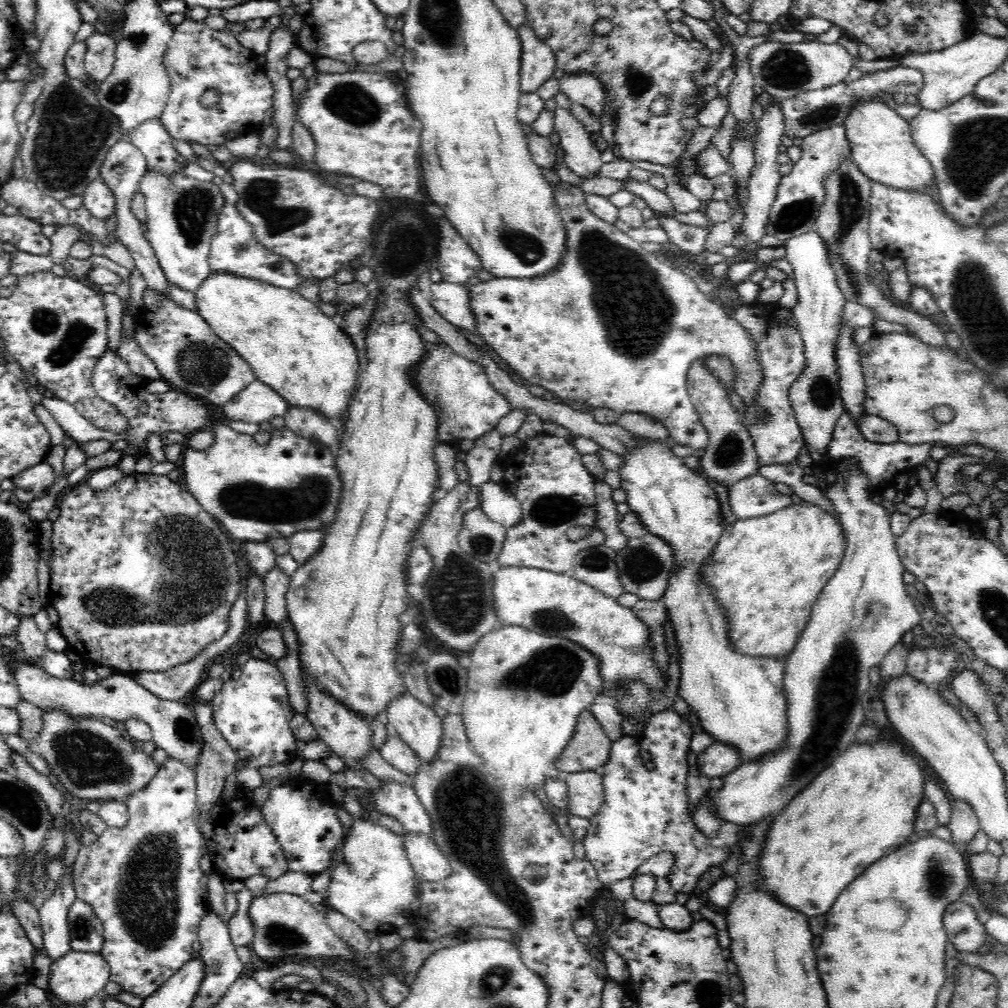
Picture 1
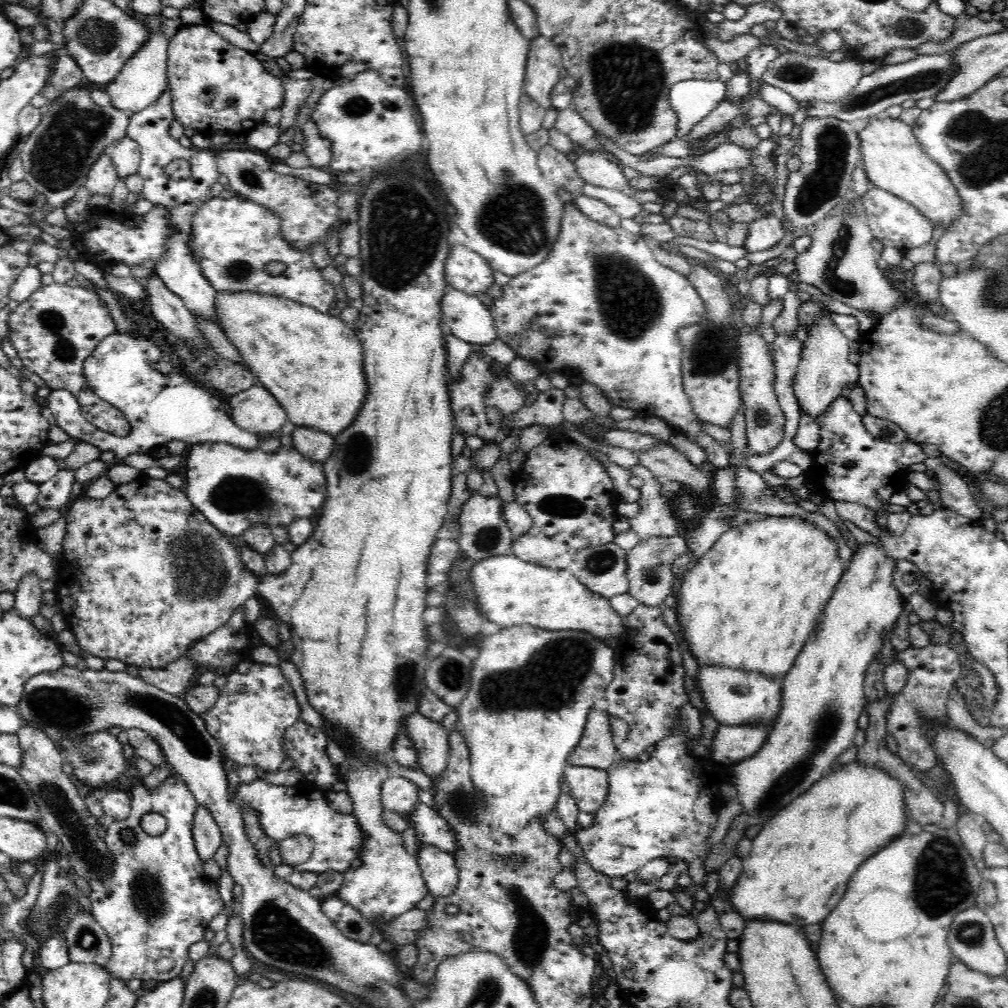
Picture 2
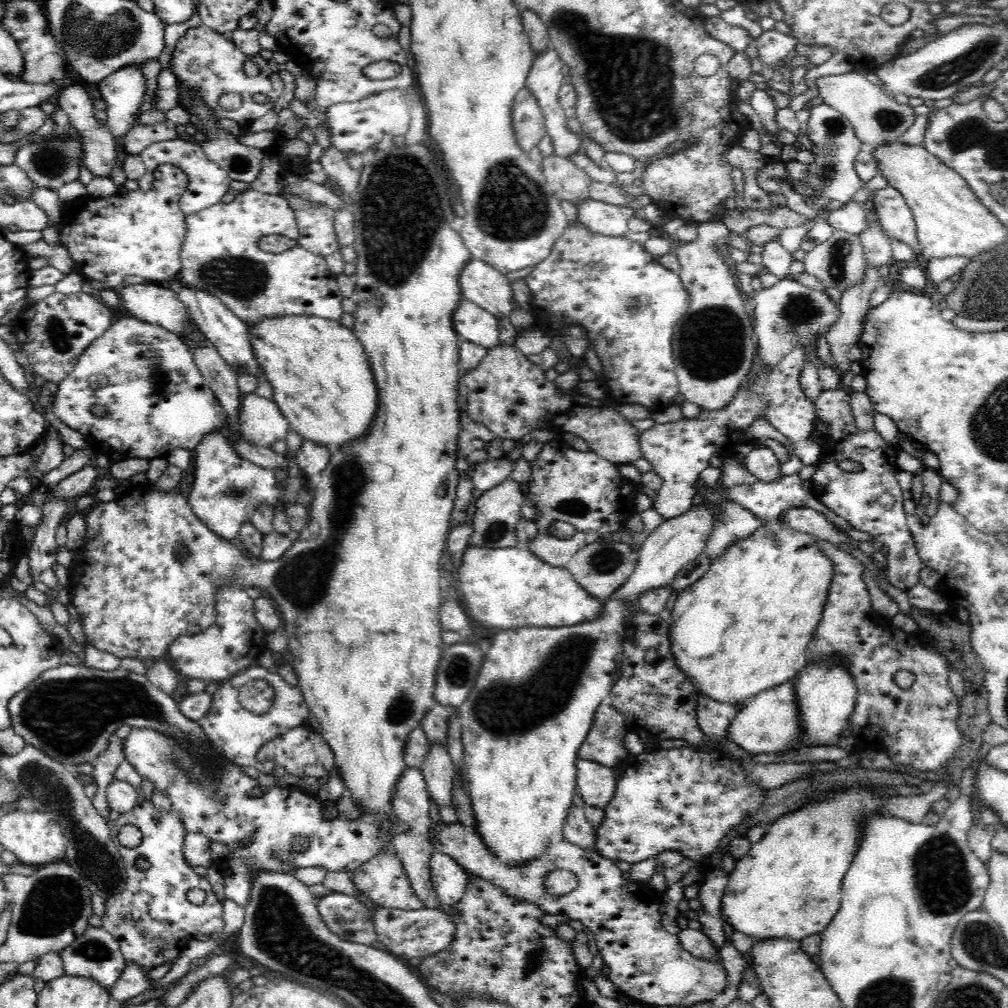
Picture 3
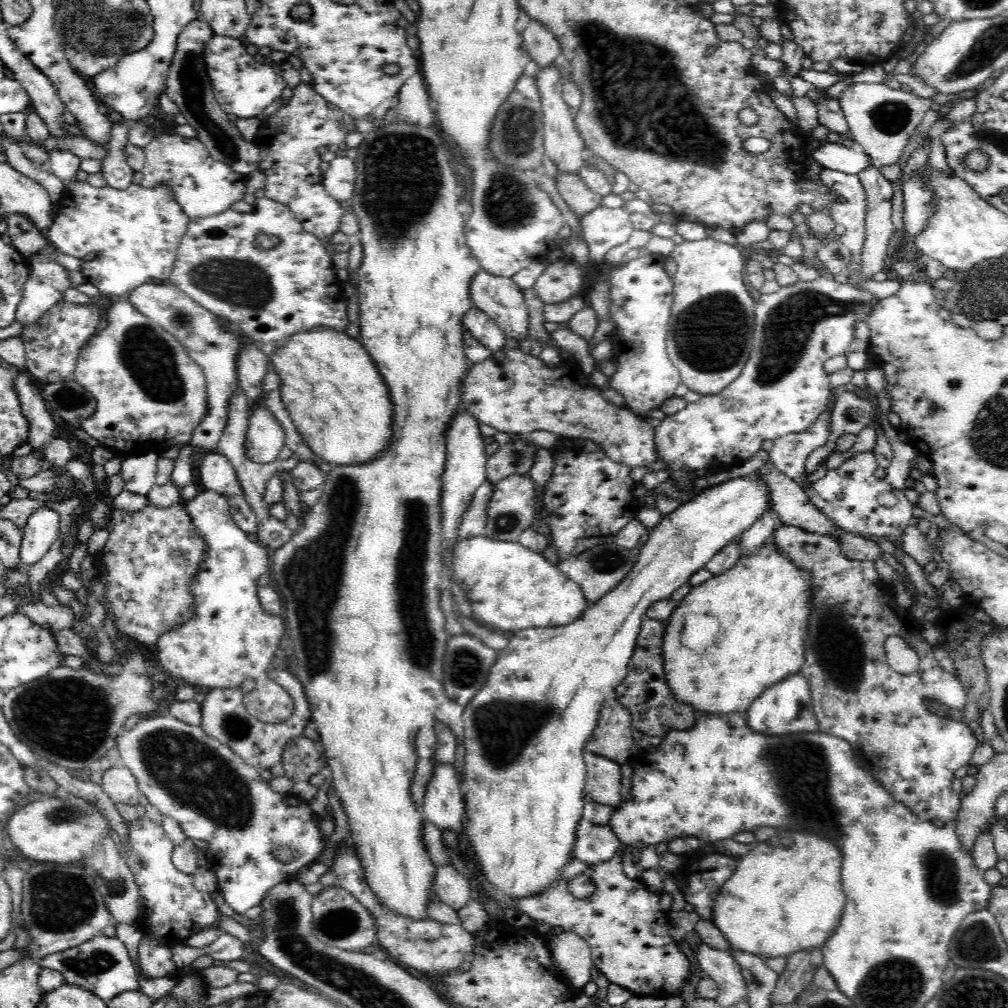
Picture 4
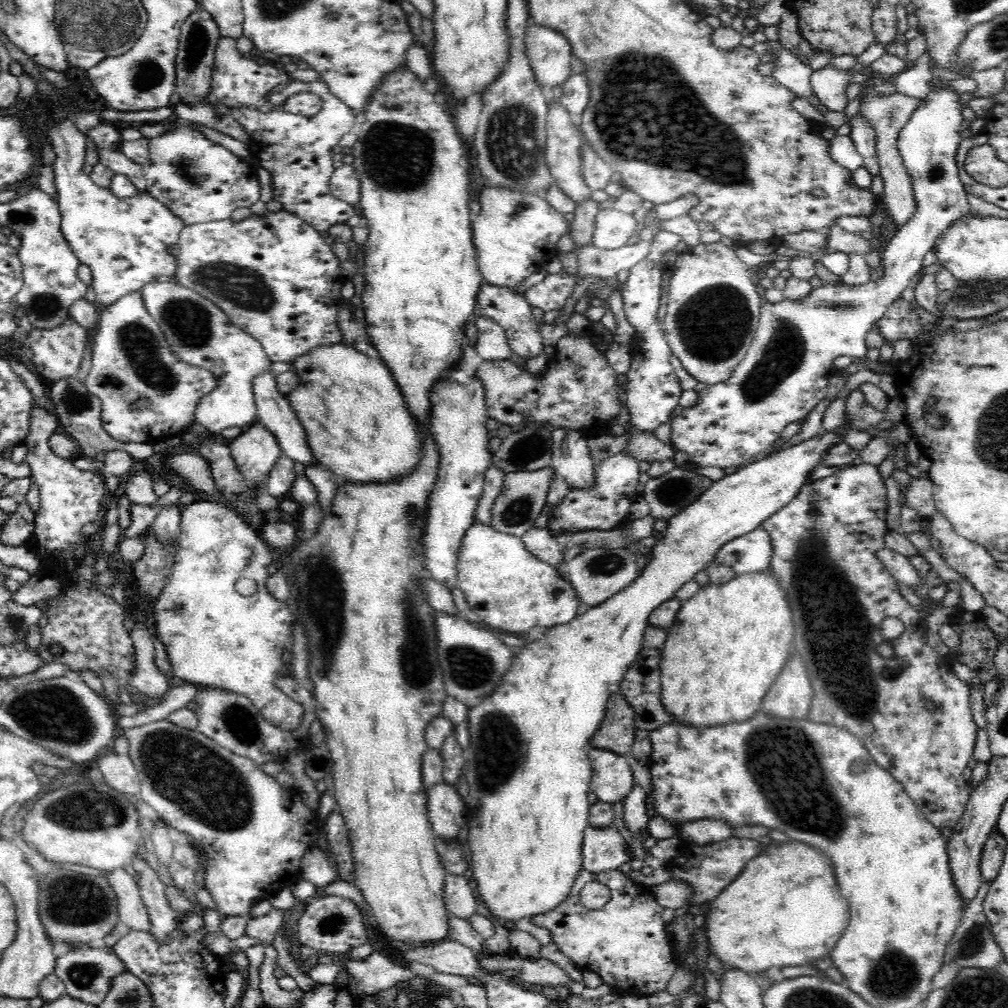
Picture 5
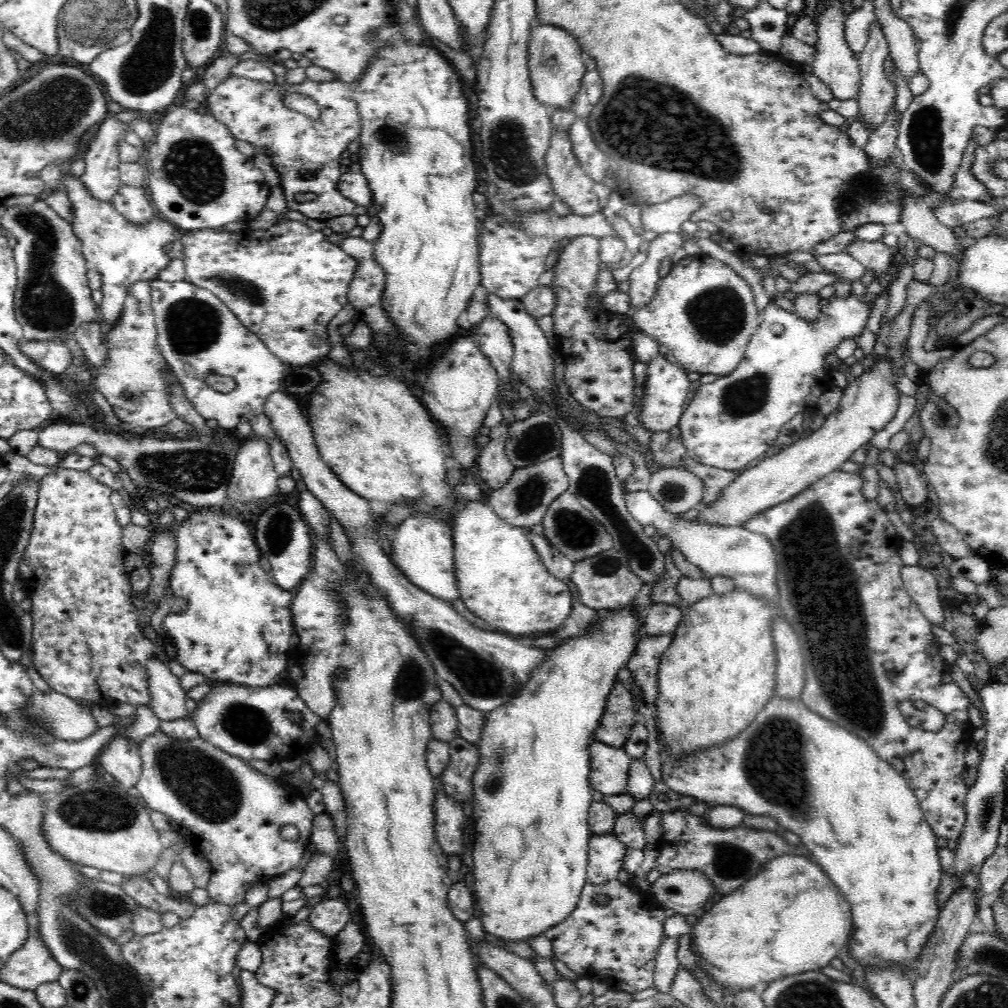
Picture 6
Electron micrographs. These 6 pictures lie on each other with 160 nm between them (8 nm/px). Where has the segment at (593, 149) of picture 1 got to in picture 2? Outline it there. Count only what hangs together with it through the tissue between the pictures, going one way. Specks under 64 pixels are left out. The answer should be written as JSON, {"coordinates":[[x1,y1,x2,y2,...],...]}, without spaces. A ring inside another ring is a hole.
{"coordinates":[[578,150,573,156,573,159,574,165,576,165,576,171,580,173,580,177,586,183,618,190,632,199,635,198,636,192,641,191,633,188,628,183,628,179,622,173,622,168,618,161,605,153]]}

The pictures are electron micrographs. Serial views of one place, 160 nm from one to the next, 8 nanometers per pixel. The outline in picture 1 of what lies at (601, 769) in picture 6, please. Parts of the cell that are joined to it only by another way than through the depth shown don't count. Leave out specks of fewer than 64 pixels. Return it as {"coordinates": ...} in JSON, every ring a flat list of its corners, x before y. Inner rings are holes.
{"coordinates":[[595,771,569,773,566,777,568,787,569,815,581,818,594,817,605,801,602,775]]}

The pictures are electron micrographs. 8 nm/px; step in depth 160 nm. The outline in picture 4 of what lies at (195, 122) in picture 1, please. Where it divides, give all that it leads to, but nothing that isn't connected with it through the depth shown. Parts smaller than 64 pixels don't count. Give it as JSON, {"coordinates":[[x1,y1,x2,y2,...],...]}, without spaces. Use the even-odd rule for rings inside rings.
{"coordinates":[[214,35,208,40,204,50,206,69,215,100,228,115,234,114,239,118,259,117,265,108,282,97,286,85,282,76,276,74,270,63,250,55,239,38]]}

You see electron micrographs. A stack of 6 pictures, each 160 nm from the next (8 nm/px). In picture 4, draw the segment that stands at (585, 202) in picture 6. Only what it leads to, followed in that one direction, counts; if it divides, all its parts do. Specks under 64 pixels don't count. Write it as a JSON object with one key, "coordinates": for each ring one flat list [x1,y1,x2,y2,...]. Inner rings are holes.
{"coordinates":[[550,66,542,69,536,76,537,86,541,95,541,107,543,110,543,128,544,128,544,148,545,157,549,158,556,166,559,172,566,174,577,174,577,172,587,164,582,158,582,152,585,145,584,139,580,137,577,127,575,126,575,118,571,112,571,108,563,100,563,82,560,67]]}

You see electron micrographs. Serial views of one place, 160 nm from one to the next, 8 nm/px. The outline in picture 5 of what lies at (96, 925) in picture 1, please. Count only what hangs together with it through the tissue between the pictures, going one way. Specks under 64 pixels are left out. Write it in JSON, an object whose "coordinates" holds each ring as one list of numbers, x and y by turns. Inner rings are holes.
{"coordinates":[[113,947,102,948,74,948,65,955,56,958,54,972,65,984,67,994,77,998,86,1004,101,1006,109,991,111,980,120,973,128,971,119,956,115,954]]}

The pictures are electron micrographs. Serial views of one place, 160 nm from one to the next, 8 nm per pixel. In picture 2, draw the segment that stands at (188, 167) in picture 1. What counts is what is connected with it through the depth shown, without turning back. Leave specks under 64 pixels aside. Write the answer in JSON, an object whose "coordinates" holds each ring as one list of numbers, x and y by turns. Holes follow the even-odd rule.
{"coordinates":[[164,90,164,96,160,96,154,104,150,104,150,107,145,108,142,112,138,112,130,116,129,126,127,129,127,136,136,141,139,146,141,161,139,162,139,169,137,170,144,179,144,199,152,202,154,205,161,205,162,207,180,207,189,203,196,203,197,201,209,202,213,200,212,188,213,184,218,182,218,176,221,172,217,167,215,159,214,149,198,149,194,146,186,148,182,146,178,140,175,140,170,136,169,130,171,122,175,121,174,113,172,110,172,98,171,91],[182,159,188,161,191,166,191,174,188,180,169,180,165,175,165,166,173,160]]}

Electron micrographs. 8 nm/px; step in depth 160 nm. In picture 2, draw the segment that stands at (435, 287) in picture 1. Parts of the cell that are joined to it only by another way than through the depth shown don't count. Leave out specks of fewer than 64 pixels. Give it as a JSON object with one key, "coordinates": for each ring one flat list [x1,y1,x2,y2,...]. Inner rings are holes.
{"coordinates":[[446,284,446,294,442,298,441,322,446,330,460,340,470,344,487,345,499,339,494,327,494,317,490,308,484,305,477,296,470,296]]}

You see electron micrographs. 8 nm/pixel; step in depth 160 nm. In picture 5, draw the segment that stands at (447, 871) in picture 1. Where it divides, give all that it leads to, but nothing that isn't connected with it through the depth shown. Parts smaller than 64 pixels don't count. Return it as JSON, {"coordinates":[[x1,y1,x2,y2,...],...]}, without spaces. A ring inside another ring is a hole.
{"coordinates":[[446,874,443,891,446,910,450,915,468,919,481,908,473,882,464,875]]}

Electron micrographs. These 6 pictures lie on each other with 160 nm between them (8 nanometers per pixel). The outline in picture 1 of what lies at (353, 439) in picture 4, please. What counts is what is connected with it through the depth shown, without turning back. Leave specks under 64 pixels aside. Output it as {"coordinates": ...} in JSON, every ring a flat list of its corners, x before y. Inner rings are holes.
{"coordinates":[[210,272,195,293,198,313,222,341,250,363,258,380,282,396,289,406,321,412,336,423,343,421,353,397,352,392,358,387,357,374,361,362,353,341,342,331,337,318,327,316,320,305,302,297,298,291,278,288,229,272]]}

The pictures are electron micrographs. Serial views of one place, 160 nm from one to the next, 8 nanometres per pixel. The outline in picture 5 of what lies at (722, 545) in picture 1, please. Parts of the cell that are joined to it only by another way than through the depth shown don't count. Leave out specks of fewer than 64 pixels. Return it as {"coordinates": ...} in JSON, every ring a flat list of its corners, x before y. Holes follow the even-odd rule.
{"coordinates":[[769,569,766,573,759,573,758,575,745,575,735,577,732,581,726,584,710,584,702,587,700,592,688,601,681,604,681,610,676,616,674,624,667,630,666,644,663,648,660,671,662,674,661,682,661,703,674,718,674,722,680,723,684,726,695,726,696,728,710,728,710,726,722,726,722,724,730,724,734,722,744,722,752,718,756,712,760,711,762,700,766,693,778,678,778,674,782,672,782,668,786,666,786,659,794,652,794,626,792,626,792,612,790,612,790,605,786,599,786,592,784,592,774,579,772,570]]}

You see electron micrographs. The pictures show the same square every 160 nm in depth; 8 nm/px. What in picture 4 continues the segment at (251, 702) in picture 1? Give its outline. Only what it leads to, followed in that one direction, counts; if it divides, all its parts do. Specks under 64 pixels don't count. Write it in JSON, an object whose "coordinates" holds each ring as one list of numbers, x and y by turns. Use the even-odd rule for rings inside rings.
{"coordinates":[[273,669,269,670,271,677,278,685,285,688,286,692,294,701,294,712,288,720,278,722,278,724,270,724,267,721,261,721,250,715,248,709,242,703,243,693,238,688,214,688,205,694,204,700,201,702,201,727,206,734,213,736,222,744,228,745,237,753,246,763,256,768,271,768,274,764,278,764,282,760,282,750,292,738,304,735,304,728,311,720,312,711,310,701,304,692,304,685,296,675,292,675,289,671]]}

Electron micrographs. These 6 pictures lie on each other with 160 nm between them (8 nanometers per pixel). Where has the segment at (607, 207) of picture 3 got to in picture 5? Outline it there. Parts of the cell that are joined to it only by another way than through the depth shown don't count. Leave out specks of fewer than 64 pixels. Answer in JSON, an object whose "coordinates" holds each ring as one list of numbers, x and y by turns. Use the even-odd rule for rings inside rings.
{"coordinates":[[616,207,600,209,594,220,593,245,601,249,616,250,633,241,633,236,638,233,636,229,636,219,630,213,622,212]]}

